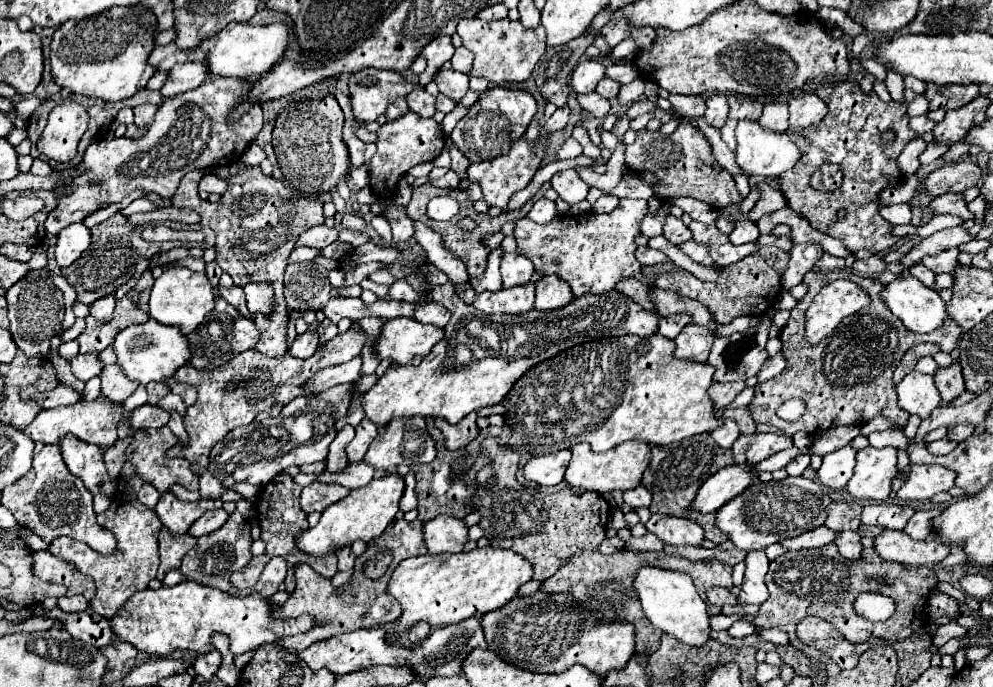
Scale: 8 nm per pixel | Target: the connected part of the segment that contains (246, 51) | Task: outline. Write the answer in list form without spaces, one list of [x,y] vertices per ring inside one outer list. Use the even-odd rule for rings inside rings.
[[[230,22],[226,24],[214,38],[204,40],[198,50],[208,52],[208,68],[212,76],[232,76],[232,78],[250,78],[260,76],[266,70],[272,70],[282,54],[288,48],[292,30],[284,22],[274,22],[268,26],[254,26],[246,22]]]

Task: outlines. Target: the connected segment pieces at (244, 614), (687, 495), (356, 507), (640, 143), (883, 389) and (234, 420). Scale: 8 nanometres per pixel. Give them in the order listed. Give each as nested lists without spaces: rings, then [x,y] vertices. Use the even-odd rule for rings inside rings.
[[[186,580],[176,586],[162,586],[158,590],[142,590],[134,594],[110,620],[110,628],[120,640],[130,642],[136,650],[156,656],[170,656],[174,652],[206,654],[214,650],[210,640],[212,634],[220,632],[228,636],[229,650],[234,656],[238,656],[248,650],[256,650],[260,644],[308,632],[316,624],[312,616],[276,620],[272,616],[272,610],[274,606],[270,604],[270,600],[260,596],[258,592],[236,598],[222,590]]]
[[[698,434],[692,438],[686,438],[674,446],[654,446],[652,448],[652,460],[650,466],[644,472],[642,484],[652,492],[654,500],[650,504],[650,512],[660,512],[660,514],[674,514],[674,516],[686,516],[694,522],[698,522],[704,532],[706,538],[712,542],[724,542],[728,540],[726,534],[722,534],[722,530],[718,530],[714,526],[714,518],[716,512],[710,514],[698,514],[698,512],[688,512],[692,500],[696,498],[698,488],[702,486],[702,482],[706,482],[706,478],[710,478],[712,474],[716,474],[720,468],[734,464],[732,458],[732,450],[722,450],[712,438],[710,434]]]
[[[384,474],[384,476],[372,478],[368,486],[356,488],[344,500],[328,506],[322,512],[320,522],[314,528],[308,528],[298,538],[298,548],[320,558],[330,552],[336,552],[344,544],[352,544],[354,540],[378,538],[386,530],[386,526],[394,520],[402,494],[404,494],[404,480],[400,474]]]
[[[680,122],[670,136],[664,136],[660,132],[640,130],[636,134],[634,144],[626,146],[626,166],[634,172],[654,172],[660,178],[660,184],[654,186],[654,194],[660,200],[690,196],[718,210],[728,208],[732,204],[740,204],[744,200],[736,190],[732,174],[716,162],[708,140],[692,122]]]
[[[810,270],[810,274],[806,274],[804,282],[808,284],[808,294],[792,310],[788,324],[780,332],[782,356],[788,356],[786,370],[780,376],[766,380],[764,384],[760,384],[756,388],[756,396],[750,404],[752,418],[756,422],[776,426],[780,432],[784,432],[788,436],[792,436],[800,430],[806,430],[808,434],[814,436],[814,434],[826,432],[834,426],[866,424],[868,420],[876,418],[878,414],[888,416],[892,422],[896,422],[900,428],[904,428],[910,414],[898,406],[896,388],[892,384],[892,374],[894,374],[898,362],[902,360],[906,350],[910,350],[910,346],[916,346],[920,342],[938,344],[942,352],[952,354],[960,340],[962,328],[958,324],[954,324],[952,318],[946,318],[946,322],[942,322],[940,328],[936,328],[928,334],[914,334],[912,330],[906,330],[906,326],[902,326],[902,322],[898,322],[898,318],[894,318],[894,314],[890,314],[890,310],[886,310],[886,304],[880,300],[882,284],[872,278],[848,272],[848,270],[846,272],[844,270],[826,272],[826,274],[818,272],[818,270]],[[836,278],[854,280],[858,286],[862,286],[862,290],[866,290],[870,294],[870,306],[866,306],[866,310],[860,310],[858,314],[848,316],[846,322],[842,322],[834,330],[834,334],[826,336],[820,344],[814,346],[814,344],[806,342],[806,338],[804,338],[804,312],[808,310],[808,306],[810,306],[812,298],[818,294],[818,290],[822,290],[822,286],[834,282]],[[788,398],[802,398],[806,402],[806,412],[796,422],[786,422],[776,416],[776,408]]]
[[[354,324],[338,334],[336,338],[328,340],[326,344],[322,344],[314,356],[300,360],[294,358],[292,354],[284,354],[280,358],[268,358],[264,354],[258,354],[256,350],[246,350],[242,354],[238,354],[236,358],[232,358],[230,362],[226,362],[224,366],[212,370],[212,372],[204,372],[204,370],[196,370],[194,366],[182,366],[176,372],[176,380],[178,382],[186,382],[198,388],[198,400],[194,406],[188,408],[184,426],[190,434],[190,444],[186,448],[174,446],[168,450],[170,456],[180,456],[186,458],[192,464],[192,472],[198,476],[206,470],[208,466],[208,454],[212,450],[212,446],[216,442],[220,442],[224,438],[224,434],[228,434],[232,428],[236,426],[244,426],[250,424],[258,412],[264,412],[268,408],[272,408],[274,404],[286,404],[290,400],[294,400],[296,396],[304,396],[302,392],[302,384],[308,382],[318,370],[328,368],[328,366],[338,366],[344,362],[350,362],[350,358],[360,356],[362,348],[366,344],[366,332],[362,328],[356,328]],[[238,378],[238,386],[234,392],[226,392],[226,384],[230,380]]]

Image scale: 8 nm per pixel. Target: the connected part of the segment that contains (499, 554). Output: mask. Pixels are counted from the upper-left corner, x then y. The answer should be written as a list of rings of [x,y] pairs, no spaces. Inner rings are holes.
[[[476,548],[460,554],[426,554],[404,560],[392,574],[388,590],[400,602],[402,616],[396,632],[404,632],[424,620],[430,626],[458,624],[472,616],[482,616],[488,610],[500,608],[506,600],[518,594],[518,588],[532,580],[532,564],[506,548]]]

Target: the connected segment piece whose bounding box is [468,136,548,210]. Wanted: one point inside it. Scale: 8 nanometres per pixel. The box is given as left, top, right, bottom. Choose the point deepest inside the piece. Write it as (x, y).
(500, 177)

